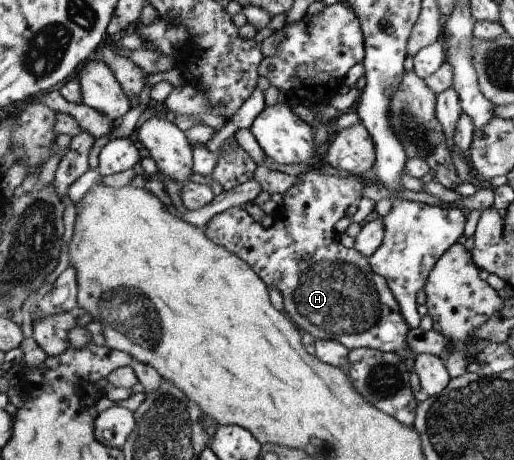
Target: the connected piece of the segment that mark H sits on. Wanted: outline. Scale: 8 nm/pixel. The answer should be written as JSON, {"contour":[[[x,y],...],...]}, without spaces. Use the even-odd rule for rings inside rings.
{"contour":[[[311,170],[299,175],[299,182],[284,195],[282,205],[277,206],[273,213],[273,224],[265,228],[255,222],[244,207],[234,207],[217,214],[207,224],[207,236],[219,244],[239,254],[247,264],[253,267],[255,273],[266,283],[267,287],[276,288],[284,300],[284,312],[302,332],[307,332],[315,339],[335,340],[349,349],[370,347],[382,352],[402,352],[403,360],[414,369],[417,354],[407,344],[407,334],[411,332],[402,307],[391,291],[387,280],[375,274],[370,260],[360,254],[355,248],[345,248],[339,240],[336,231],[337,224],[345,217],[349,206],[358,205],[363,188],[369,187],[363,180],[346,173],[336,175],[320,174]]]}

